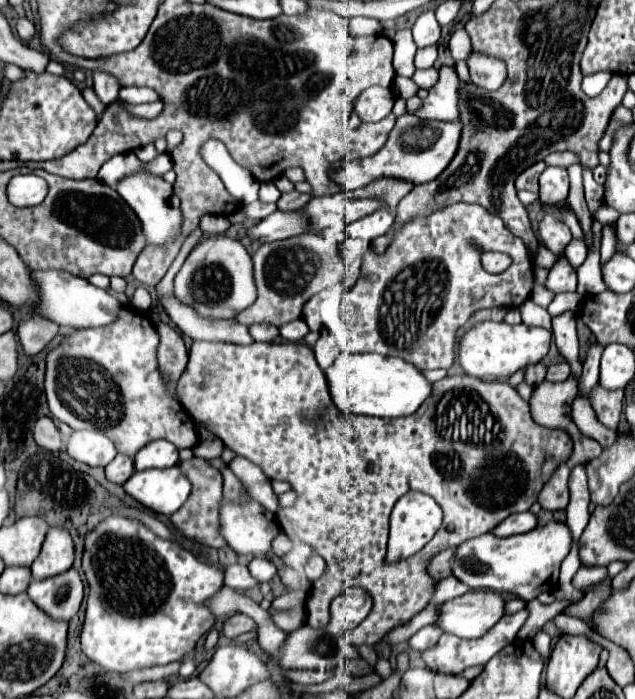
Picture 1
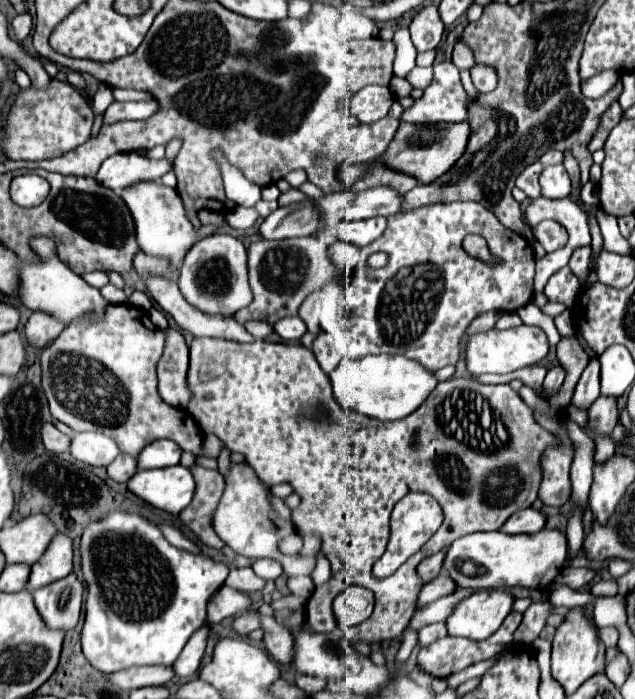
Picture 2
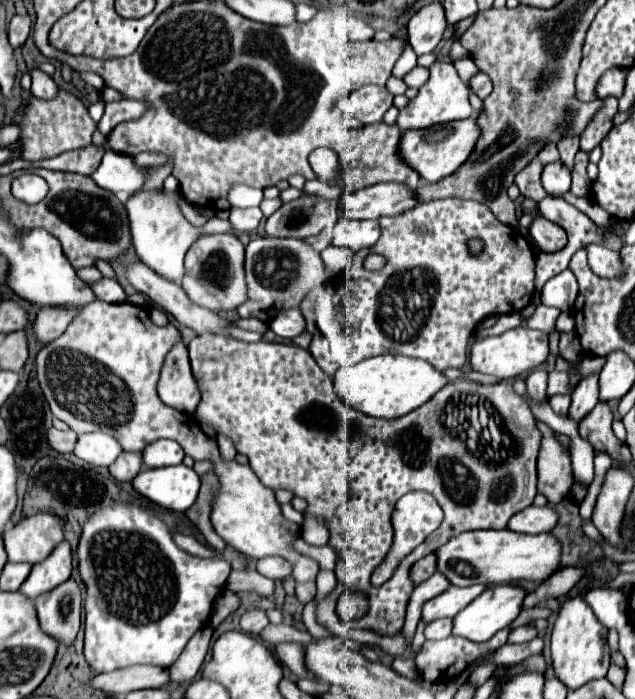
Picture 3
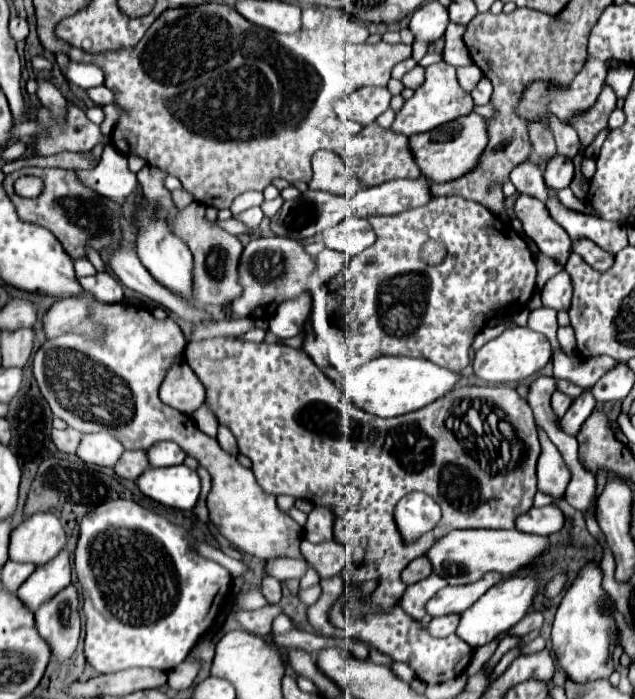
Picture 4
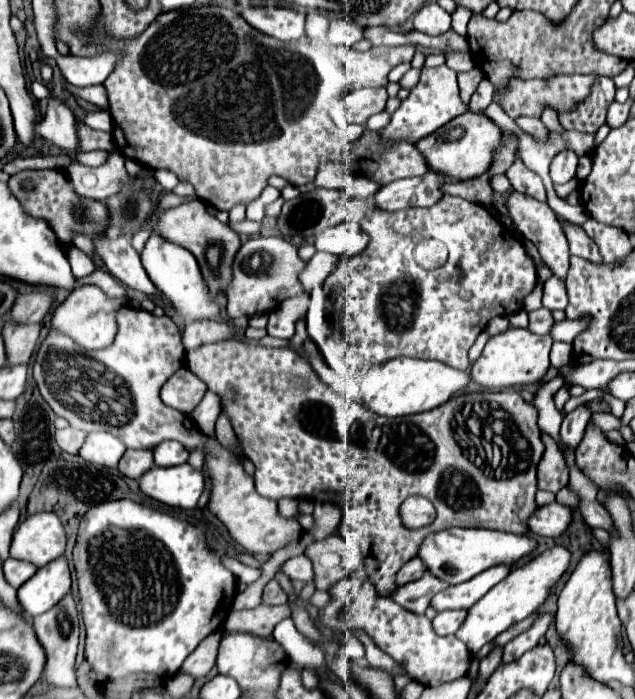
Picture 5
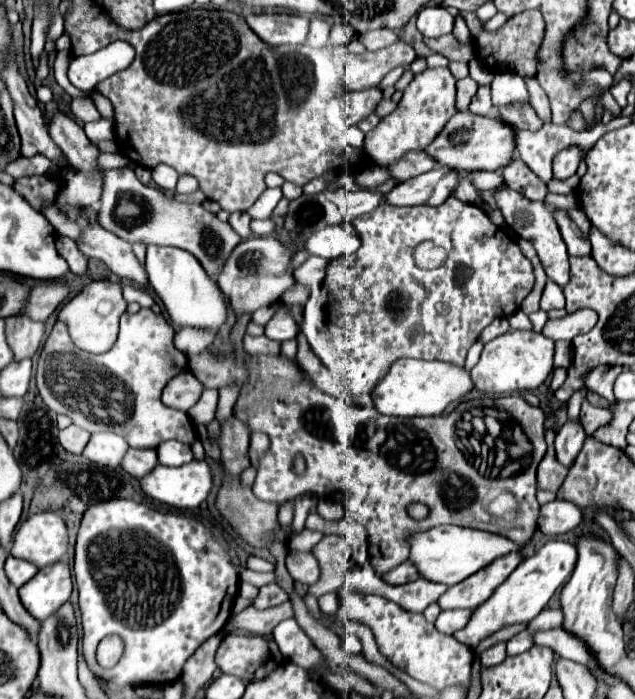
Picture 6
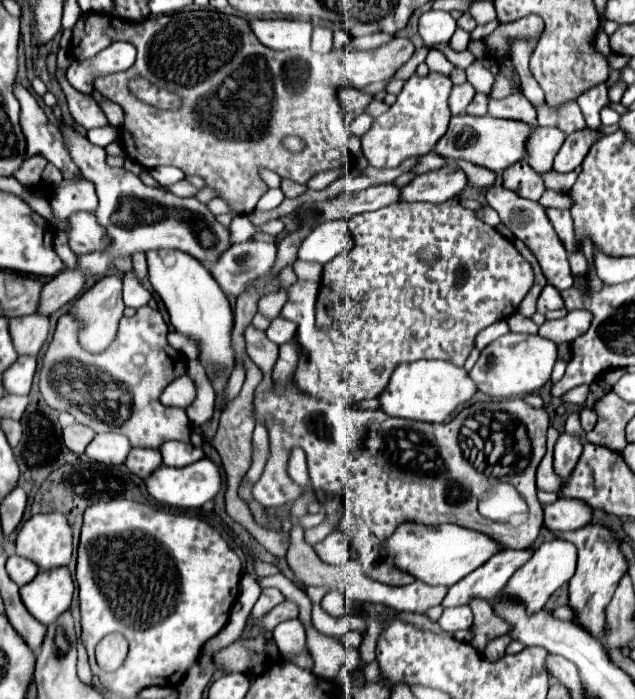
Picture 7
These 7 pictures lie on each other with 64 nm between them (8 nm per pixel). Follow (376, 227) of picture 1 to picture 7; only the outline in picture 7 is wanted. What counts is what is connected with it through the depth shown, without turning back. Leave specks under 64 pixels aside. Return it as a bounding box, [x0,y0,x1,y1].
[298,220,352,264]

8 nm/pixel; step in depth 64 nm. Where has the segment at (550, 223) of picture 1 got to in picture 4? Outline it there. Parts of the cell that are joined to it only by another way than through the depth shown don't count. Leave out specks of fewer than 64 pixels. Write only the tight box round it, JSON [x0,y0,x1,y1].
[514,194,572,266]

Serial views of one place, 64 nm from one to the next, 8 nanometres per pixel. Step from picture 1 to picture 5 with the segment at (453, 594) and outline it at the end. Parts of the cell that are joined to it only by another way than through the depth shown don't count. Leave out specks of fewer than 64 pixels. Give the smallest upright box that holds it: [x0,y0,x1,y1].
[390,572,448,614]

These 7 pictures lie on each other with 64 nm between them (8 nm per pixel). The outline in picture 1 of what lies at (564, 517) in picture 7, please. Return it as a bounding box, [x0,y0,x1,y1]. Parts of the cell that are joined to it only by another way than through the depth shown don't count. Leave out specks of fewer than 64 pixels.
[494,510,538,536]

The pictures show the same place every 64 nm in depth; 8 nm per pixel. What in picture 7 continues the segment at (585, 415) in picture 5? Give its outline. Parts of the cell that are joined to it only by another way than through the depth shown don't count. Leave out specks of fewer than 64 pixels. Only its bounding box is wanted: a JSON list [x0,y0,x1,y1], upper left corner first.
[554,434,582,484]

